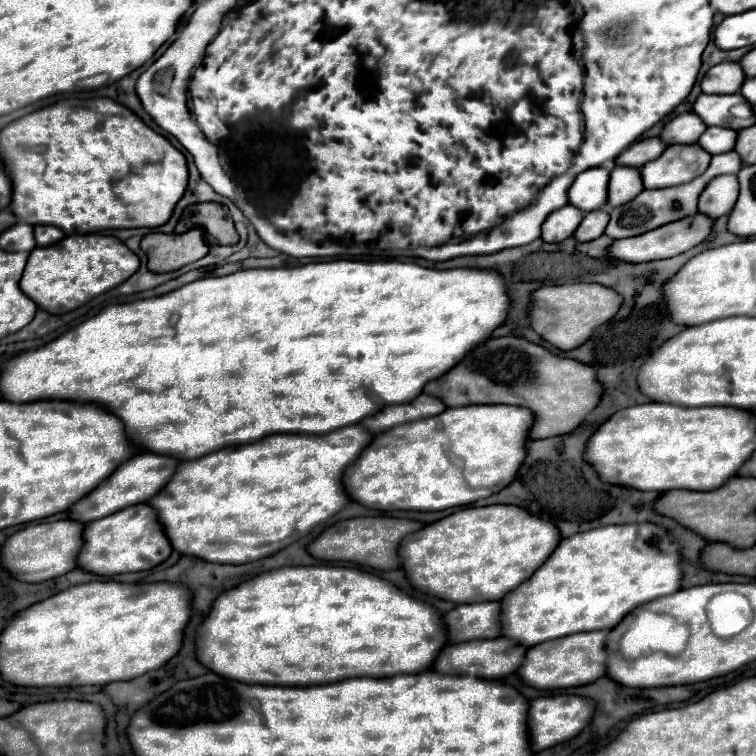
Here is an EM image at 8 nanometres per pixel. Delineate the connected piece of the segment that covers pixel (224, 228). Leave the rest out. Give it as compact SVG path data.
M196 203L186 207L176 225L176 233L190 231L192 227L202 229L210 245L238 243L238 233L234 229L230 211L220 203Z

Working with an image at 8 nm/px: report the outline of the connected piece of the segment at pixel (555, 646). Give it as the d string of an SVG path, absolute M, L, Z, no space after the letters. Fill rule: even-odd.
M588 631L568 635L564 639L554 639L548 643L538 643L530 647L518 673L520 677L536 689L568 689L594 683L596 679L606 675L606 651L604 643L610 631Z

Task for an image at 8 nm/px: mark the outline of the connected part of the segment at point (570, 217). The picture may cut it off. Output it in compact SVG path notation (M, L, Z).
M566 205L566 207L550 213L542 225L542 239L546 243L560 243L560 241L572 237L576 227L580 225L582 217L584 217L584 213L572 205Z

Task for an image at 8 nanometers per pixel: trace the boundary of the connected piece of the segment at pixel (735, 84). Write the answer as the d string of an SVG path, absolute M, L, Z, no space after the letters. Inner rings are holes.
M724 61L708 69L708 73L702 79L702 93L738 93L746 75L740 67L740 63Z

